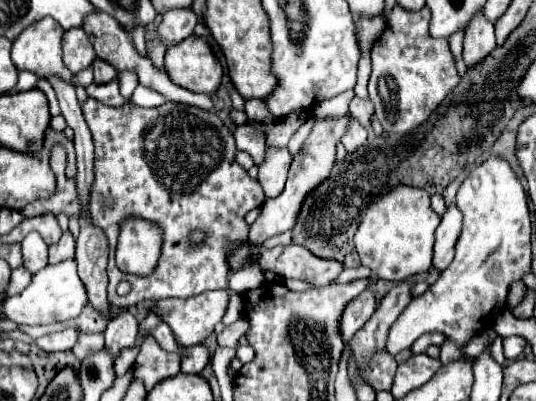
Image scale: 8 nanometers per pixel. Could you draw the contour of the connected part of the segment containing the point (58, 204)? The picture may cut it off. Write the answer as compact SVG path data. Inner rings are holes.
M59 178L57 180L57 190L49 200L37 200L29 206L25 206L21 210L27 218L37 216L37 214L45 214L45 212L53 212L53 214L65 214L67 218L75 216L81 218L83 214L83 204L79 200L77 194L77 184L75 178Z

